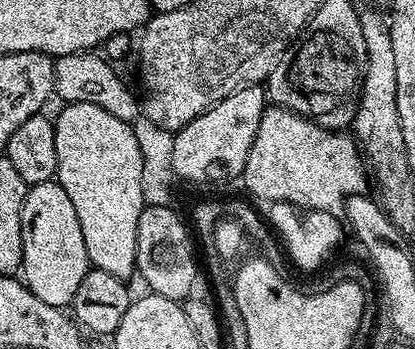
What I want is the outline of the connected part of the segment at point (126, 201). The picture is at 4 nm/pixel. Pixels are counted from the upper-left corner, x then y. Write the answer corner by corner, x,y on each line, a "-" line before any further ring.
72,101
61,107
63,109
59,111
58,117
53,118
58,168
56,180
60,187
64,187
64,191
68,191
68,199
72,199
76,219
80,219
80,232
84,235
84,247
88,251
90,264
100,271
108,271
108,275
133,278
138,268
136,227
146,205
141,193
143,142
138,142
138,137
134,134
135,126
131,122
116,119
116,115
104,111
104,107
96,107
96,103

